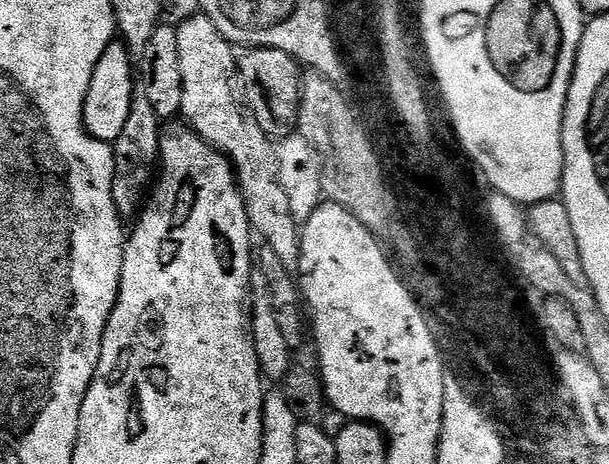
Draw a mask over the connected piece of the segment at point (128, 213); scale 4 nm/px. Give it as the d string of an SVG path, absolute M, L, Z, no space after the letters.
M140 89L134 90L131 113L127 113L127 125L123 125L123 133L119 133L119 137L111 145L115 161L113 196L115 209L122 220L136 220L146 206L151 184L158 174L161 162L163 138L161 127L163 127L163 121L155 113L155 109L151 109L151 101L147 101L147 93Z

